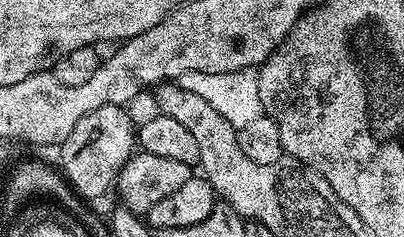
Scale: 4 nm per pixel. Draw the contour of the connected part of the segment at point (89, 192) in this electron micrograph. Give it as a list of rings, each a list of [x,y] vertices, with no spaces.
[[[106,105],[97,107],[97,111],[89,111],[85,119],[77,122],[77,127],[69,131],[63,141],[63,165],[61,173],[68,184],[76,190],[80,197],[103,197],[107,188],[114,186],[119,180],[123,164],[130,159],[137,149],[137,125],[131,122],[128,110],[122,105]]]

